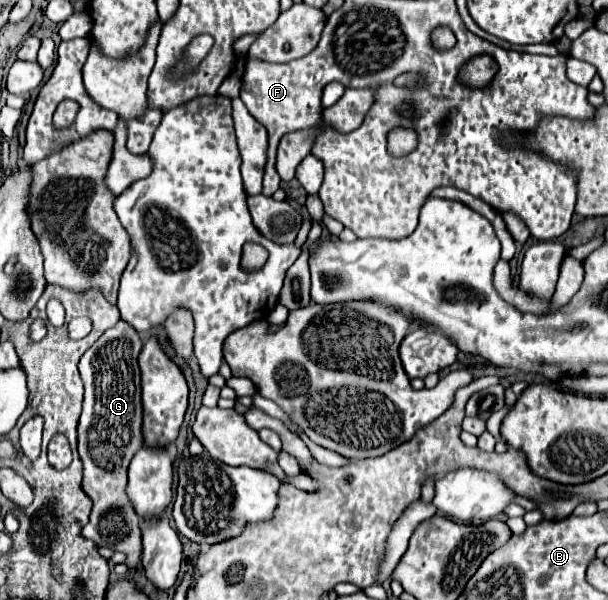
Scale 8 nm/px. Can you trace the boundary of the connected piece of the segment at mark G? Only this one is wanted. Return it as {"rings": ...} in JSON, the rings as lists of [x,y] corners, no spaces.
{"rings":[[[121,321],[107,329],[79,361],[79,373],[85,385],[83,413],[79,419],[79,457],[83,461],[83,491],[93,501],[83,535],[111,551],[125,553],[127,569],[139,567],[141,559],[139,517],[131,511],[131,503],[125,495],[129,461],[143,447],[141,377],[137,365],[141,347],[143,341],[139,341],[137,331]]]}

